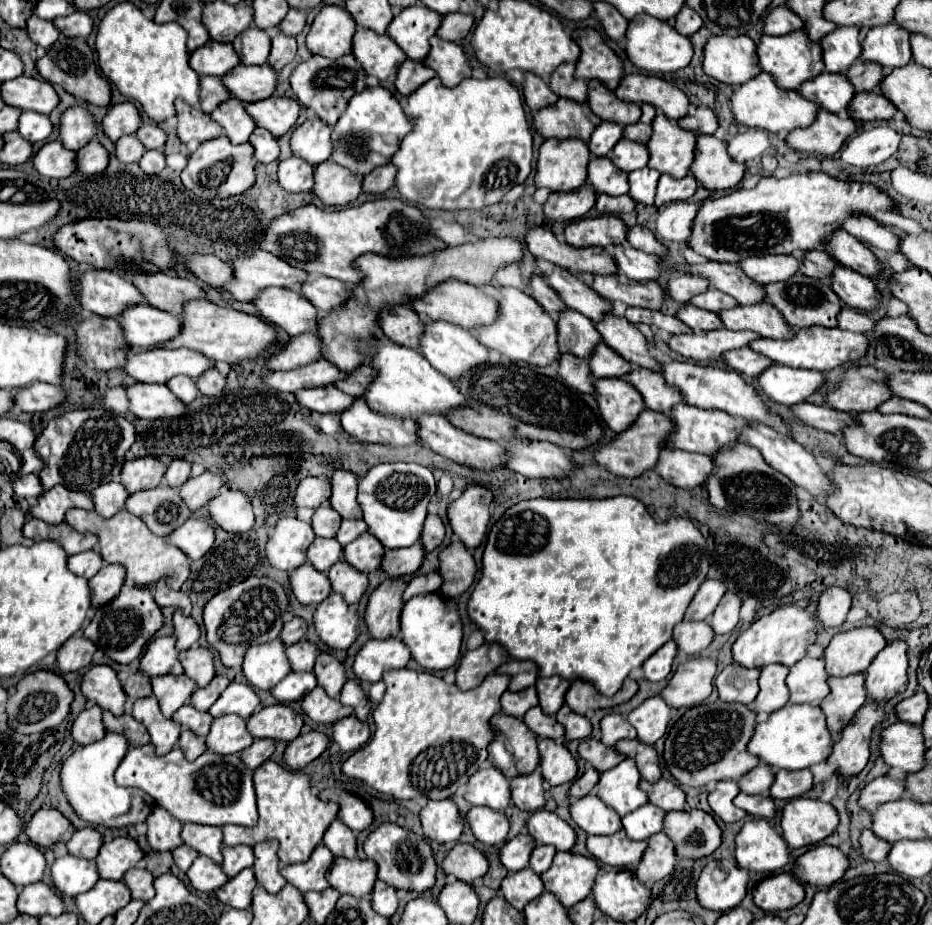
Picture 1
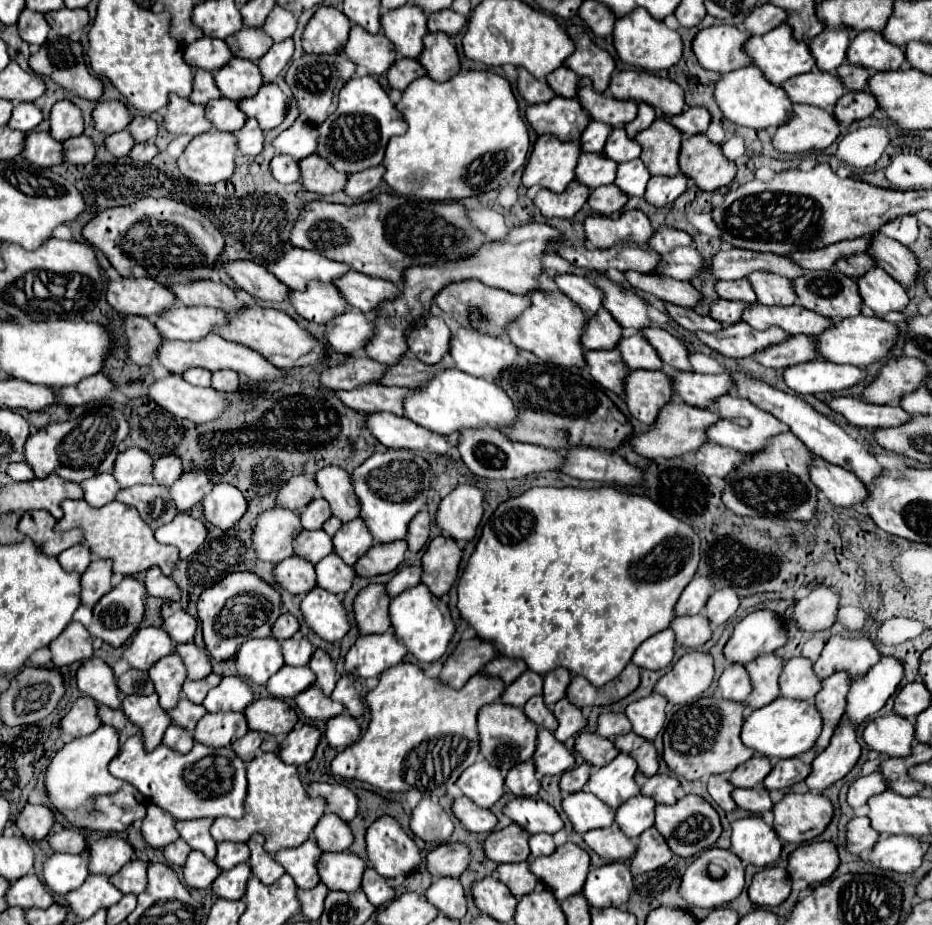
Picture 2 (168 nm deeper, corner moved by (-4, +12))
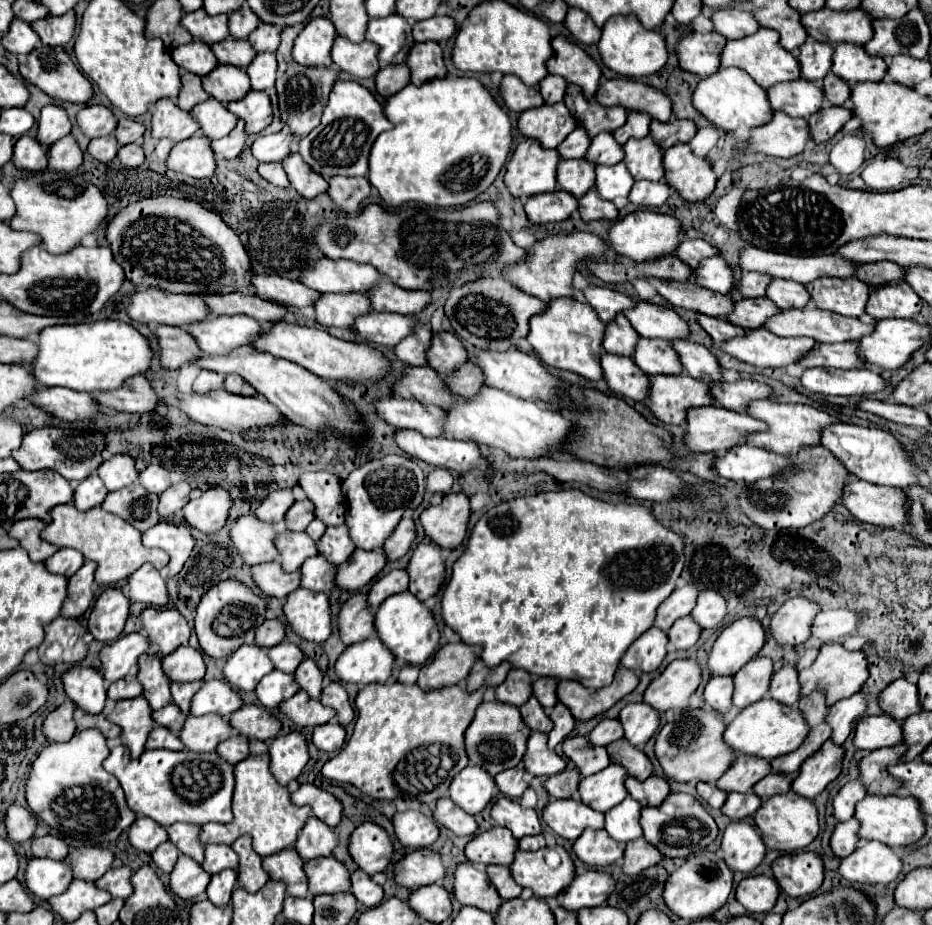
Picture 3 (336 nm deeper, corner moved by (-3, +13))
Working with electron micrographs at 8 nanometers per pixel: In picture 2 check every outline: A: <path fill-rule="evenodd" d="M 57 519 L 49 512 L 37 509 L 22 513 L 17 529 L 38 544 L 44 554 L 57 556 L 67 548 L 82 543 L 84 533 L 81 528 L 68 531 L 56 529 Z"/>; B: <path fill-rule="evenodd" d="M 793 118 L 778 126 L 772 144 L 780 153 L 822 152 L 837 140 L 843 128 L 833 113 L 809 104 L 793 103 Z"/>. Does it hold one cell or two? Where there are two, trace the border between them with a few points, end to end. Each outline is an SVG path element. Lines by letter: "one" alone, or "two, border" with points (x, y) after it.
A: one
B: one

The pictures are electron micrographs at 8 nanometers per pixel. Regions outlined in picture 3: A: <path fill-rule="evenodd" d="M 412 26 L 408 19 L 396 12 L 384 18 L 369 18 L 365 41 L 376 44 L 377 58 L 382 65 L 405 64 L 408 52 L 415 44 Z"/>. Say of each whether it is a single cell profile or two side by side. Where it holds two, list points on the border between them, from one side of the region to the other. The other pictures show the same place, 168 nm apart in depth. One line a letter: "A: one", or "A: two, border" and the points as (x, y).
A: one

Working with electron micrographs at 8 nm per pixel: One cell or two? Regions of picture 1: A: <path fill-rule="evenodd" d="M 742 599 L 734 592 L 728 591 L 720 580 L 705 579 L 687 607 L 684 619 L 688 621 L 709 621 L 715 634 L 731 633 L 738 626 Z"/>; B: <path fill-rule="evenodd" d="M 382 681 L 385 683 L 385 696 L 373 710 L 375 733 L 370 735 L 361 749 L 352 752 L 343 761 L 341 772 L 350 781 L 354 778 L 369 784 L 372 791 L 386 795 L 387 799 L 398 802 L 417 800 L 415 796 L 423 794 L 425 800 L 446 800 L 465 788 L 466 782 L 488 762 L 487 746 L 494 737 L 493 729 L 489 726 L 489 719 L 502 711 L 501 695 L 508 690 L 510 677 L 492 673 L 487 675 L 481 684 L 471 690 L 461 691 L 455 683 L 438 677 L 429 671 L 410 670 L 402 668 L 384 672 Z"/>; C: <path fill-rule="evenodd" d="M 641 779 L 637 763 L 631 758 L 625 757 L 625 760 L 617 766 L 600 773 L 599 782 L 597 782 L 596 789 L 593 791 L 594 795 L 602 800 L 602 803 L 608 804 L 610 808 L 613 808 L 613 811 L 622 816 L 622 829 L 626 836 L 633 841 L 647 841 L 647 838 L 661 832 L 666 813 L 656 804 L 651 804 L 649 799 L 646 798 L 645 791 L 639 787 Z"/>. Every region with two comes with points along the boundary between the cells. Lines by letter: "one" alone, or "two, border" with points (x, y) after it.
A: two, border (727, 590), (716, 604), (709, 620)
B: one
C: two, border (649, 802), (636, 807), (622, 817)

